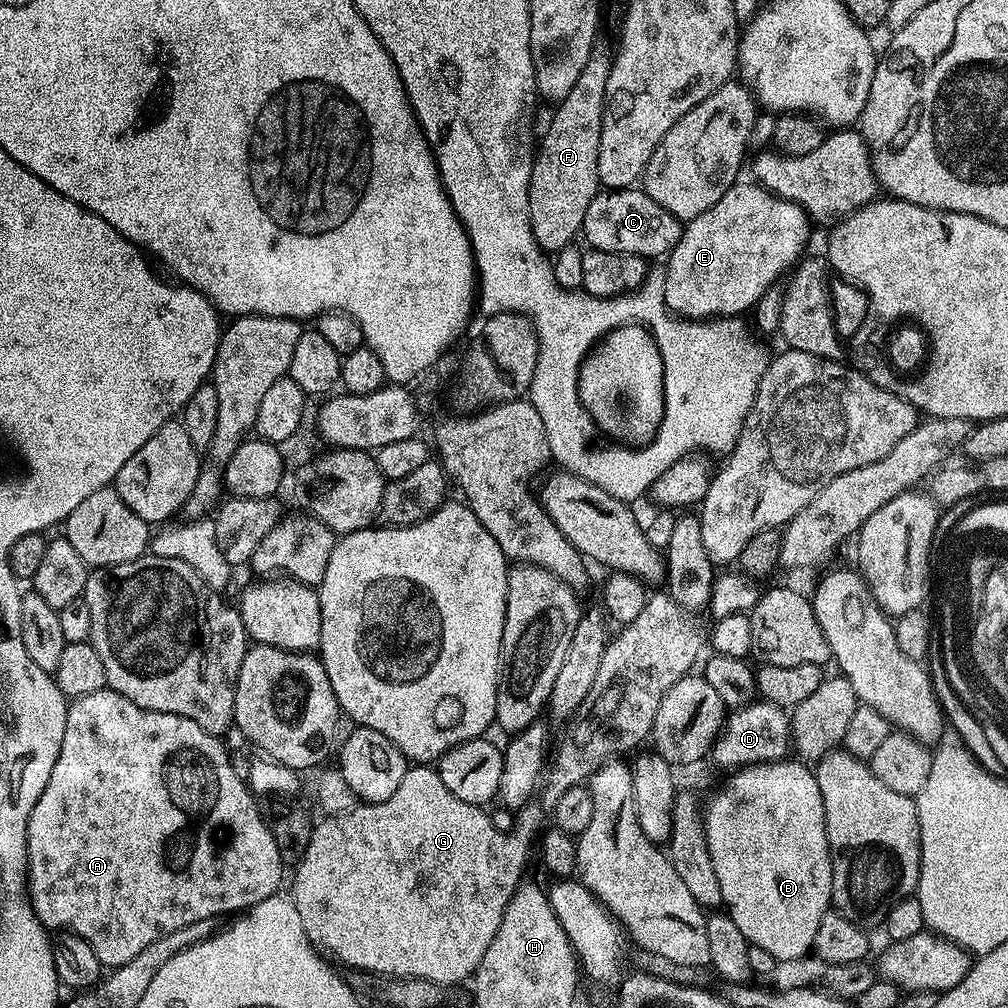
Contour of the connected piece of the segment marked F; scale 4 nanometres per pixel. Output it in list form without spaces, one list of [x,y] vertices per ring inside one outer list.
[[[595,48],[589,64],[579,74],[570,92],[557,103],[556,112],[538,144],[533,159],[531,176],[528,179],[528,213],[531,216],[532,233],[541,249],[548,254],[557,253],[565,246],[571,245],[575,234],[581,231],[586,212],[586,204],[590,203],[599,191],[600,183],[597,178],[598,142],[601,140],[602,118],[604,117],[604,98],[606,82],[609,78],[611,53]]]

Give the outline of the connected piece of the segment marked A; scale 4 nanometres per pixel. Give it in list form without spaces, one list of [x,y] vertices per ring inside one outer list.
[[[111,690],[78,696],[69,703],[66,734],[62,734],[62,750],[58,750],[58,762],[54,762],[54,770],[50,770],[50,782],[46,782],[46,790],[42,790],[42,798],[38,798],[38,806],[30,810],[28,819],[26,892],[28,888],[32,895],[31,911],[36,913],[45,928],[60,928],[56,930],[63,930],[90,942],[101,965],[113,970],[130,962],[146,946],[174,930],[181,930],[184,926],[203,919],[216,920],[227,912],[243,913],[281,891],[280,879],[284,876],[285,861],[280,859],[280,851],[270,834],[268,823],[260,814],[257,797],[248,787],[245,777],[241,773],[239,776],[235,766],[228,761],[224,742],[221,737],[211,736],[206,730],[202,730],[202,726],[198,726],[198,722],[190,718],[134,706],[130,698]]]

